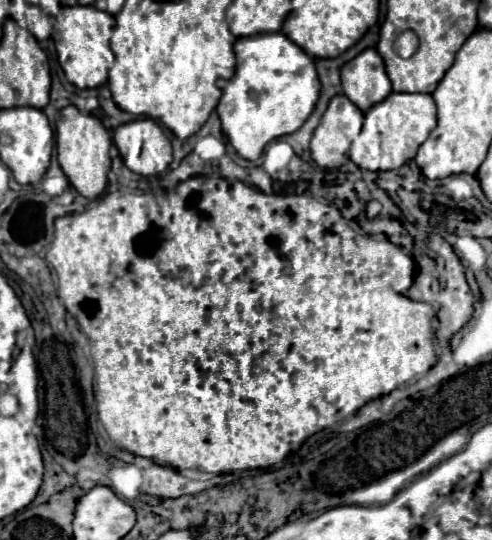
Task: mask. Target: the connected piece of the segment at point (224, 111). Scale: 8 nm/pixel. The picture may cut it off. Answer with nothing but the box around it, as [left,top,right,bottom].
[216,33,320,161]

